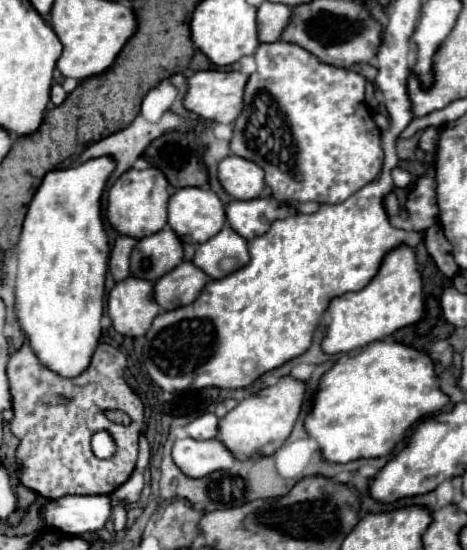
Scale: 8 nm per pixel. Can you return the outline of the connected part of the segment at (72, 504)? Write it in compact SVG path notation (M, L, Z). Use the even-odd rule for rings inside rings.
M112 494L64 496L42 508L44 522L64 534L86 534L106 526L112 516Z

